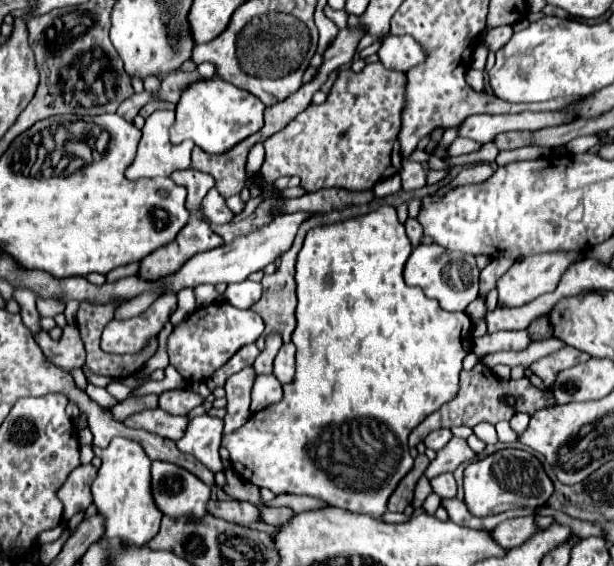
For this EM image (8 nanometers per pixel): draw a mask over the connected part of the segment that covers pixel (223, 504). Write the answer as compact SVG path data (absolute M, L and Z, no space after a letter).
M209 499L209 513L231 523L247 525L259 521L259 509L245 501L215 501Z

